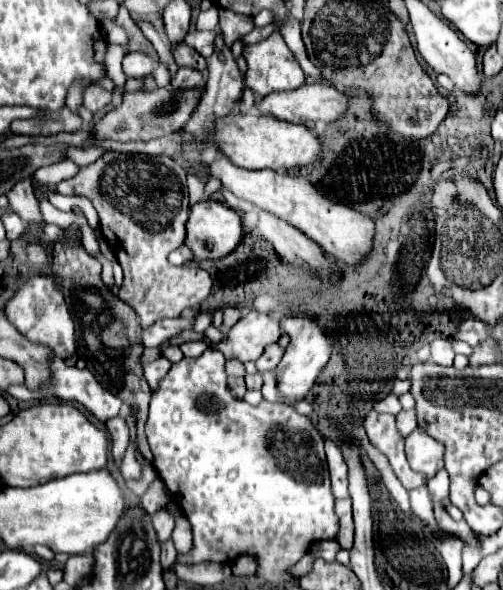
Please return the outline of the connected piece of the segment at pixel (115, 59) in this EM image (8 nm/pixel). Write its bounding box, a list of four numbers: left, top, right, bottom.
[106,43,126,95]

